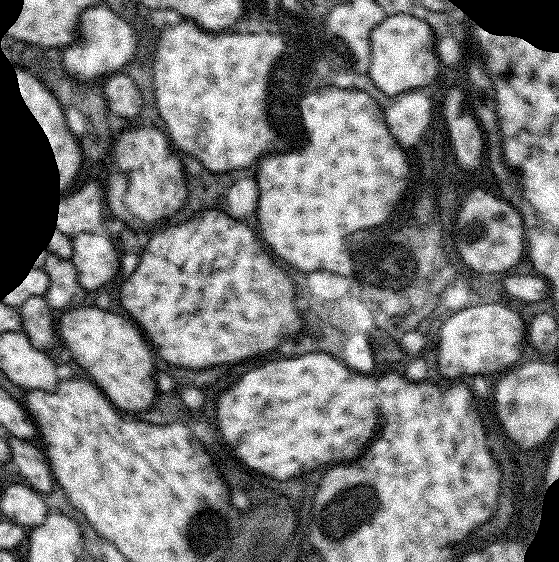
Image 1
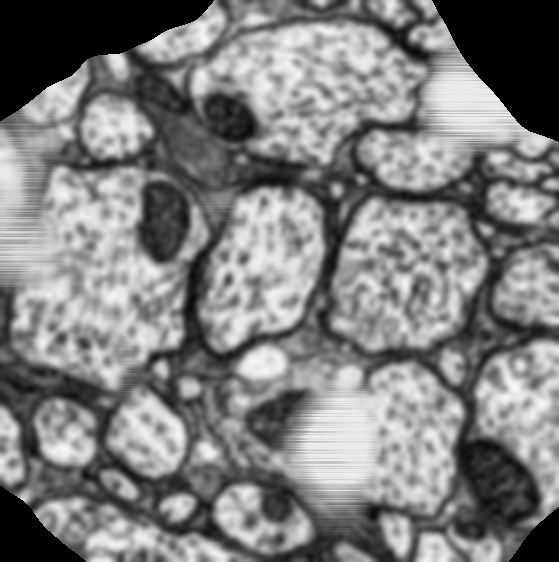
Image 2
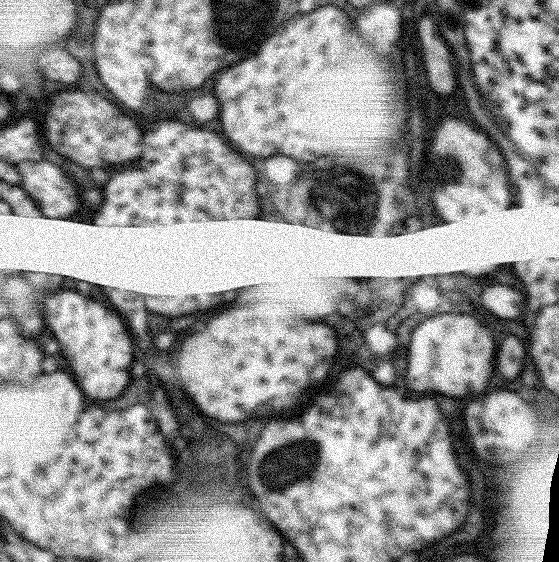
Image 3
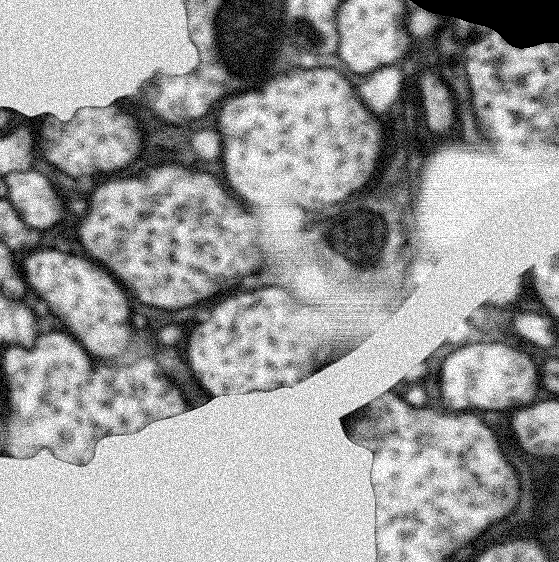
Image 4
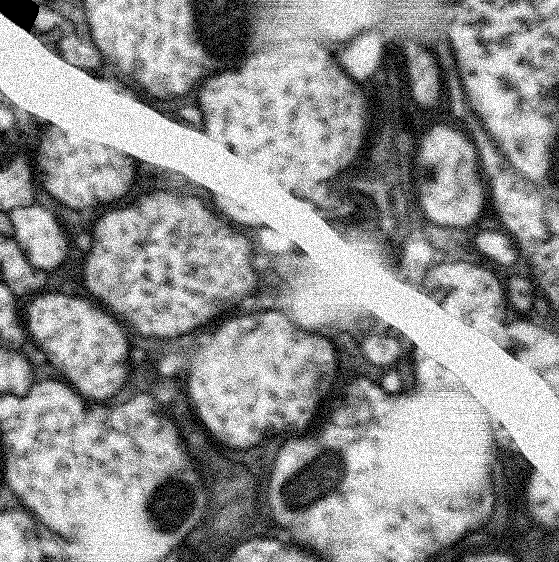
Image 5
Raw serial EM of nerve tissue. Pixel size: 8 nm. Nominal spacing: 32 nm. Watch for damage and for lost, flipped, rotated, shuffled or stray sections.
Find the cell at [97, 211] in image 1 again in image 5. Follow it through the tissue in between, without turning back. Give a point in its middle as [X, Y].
[14, 187]

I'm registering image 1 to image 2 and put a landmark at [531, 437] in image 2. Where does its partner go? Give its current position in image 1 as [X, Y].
[240, 92]

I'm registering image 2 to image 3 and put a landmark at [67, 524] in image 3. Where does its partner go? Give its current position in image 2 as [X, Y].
[268, 60]

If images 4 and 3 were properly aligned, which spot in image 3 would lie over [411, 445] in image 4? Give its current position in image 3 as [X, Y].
[372, 430]

